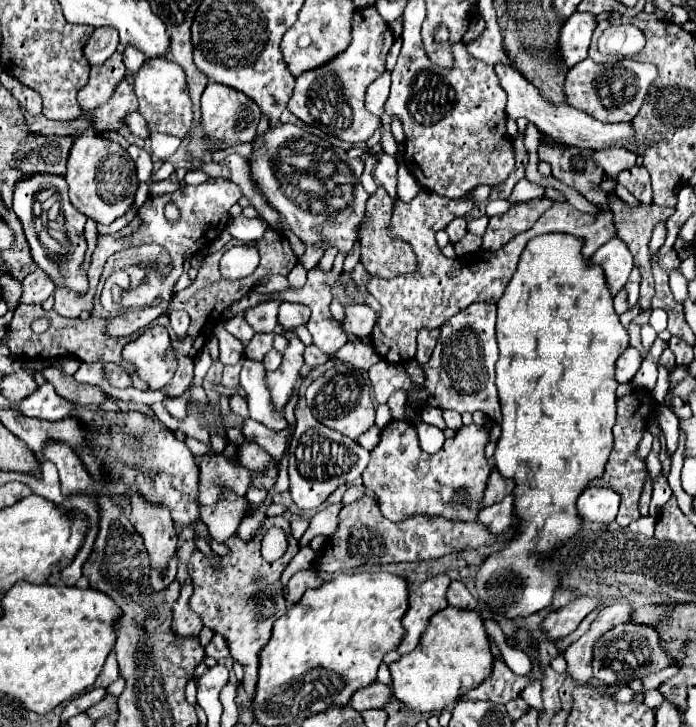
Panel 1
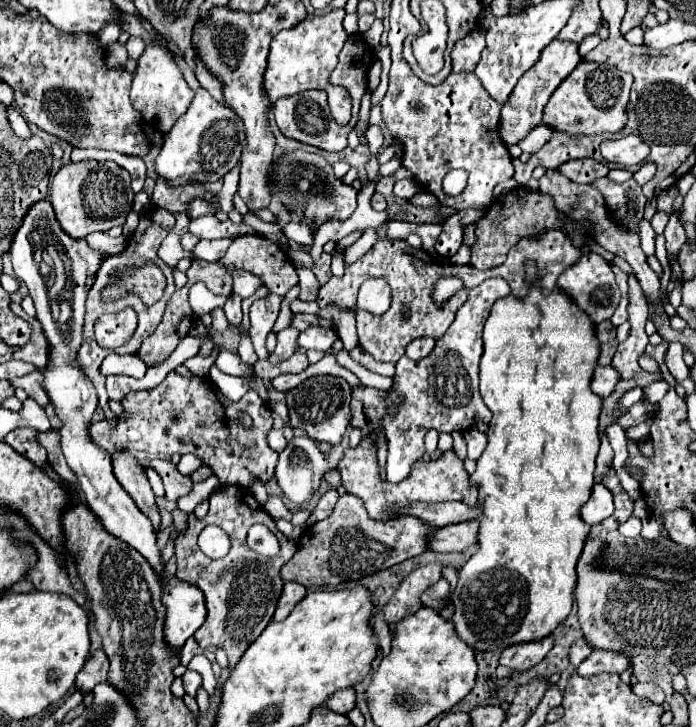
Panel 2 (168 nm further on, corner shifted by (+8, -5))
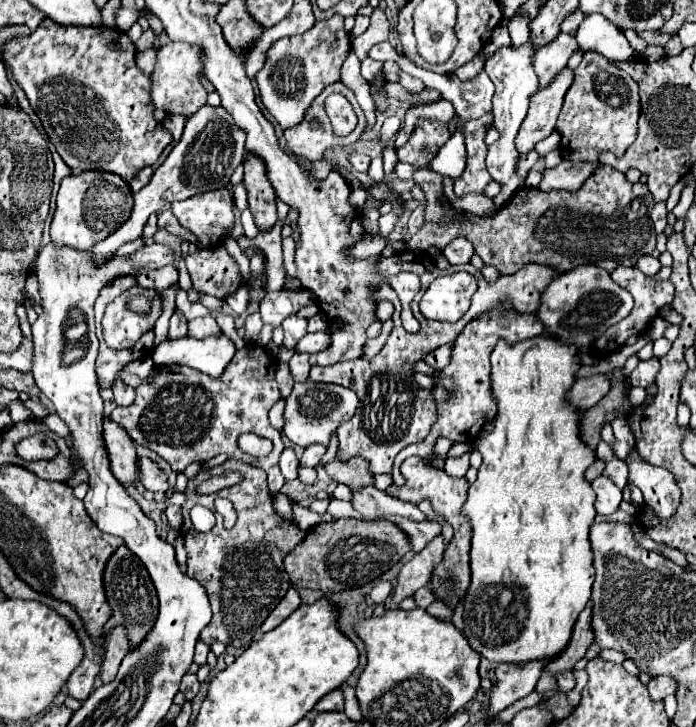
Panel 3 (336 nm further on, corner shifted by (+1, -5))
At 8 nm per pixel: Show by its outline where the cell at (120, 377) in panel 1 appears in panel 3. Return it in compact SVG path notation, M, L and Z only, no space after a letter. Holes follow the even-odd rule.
M116 382L112 386L112 390L114 390L114 400L118 406L130 406L134 402L134 388L130 388L122 382Z

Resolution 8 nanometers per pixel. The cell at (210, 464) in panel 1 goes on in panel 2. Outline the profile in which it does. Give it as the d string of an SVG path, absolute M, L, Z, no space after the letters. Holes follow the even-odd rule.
M161 458L159 460L151 460L149 466L155 468L161 474L169 500L177 502L181 496L187 496L191 492L191 488L193 488L191 476L183 476L171 460L161 460Z

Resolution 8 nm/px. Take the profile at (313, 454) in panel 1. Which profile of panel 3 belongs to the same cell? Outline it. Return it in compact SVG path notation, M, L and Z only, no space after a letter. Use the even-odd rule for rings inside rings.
M322 444L306 446L306 450L302 454L302 460L300 460L300 466L318 466L324 452L326 452L326 446L322 446Z

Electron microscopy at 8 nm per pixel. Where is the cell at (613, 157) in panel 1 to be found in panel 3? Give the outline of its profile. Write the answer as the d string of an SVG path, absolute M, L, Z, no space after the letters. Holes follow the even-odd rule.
M560 162L556 168L544 170L542 182L538 184L540 190L578 190L582 186L582 180L594 172L598 164L566 164Z

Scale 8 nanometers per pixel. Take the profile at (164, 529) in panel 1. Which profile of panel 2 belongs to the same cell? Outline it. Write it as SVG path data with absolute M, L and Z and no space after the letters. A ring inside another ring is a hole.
M115 452L113 472L115 472L119 484L133 498L137 508L151 520L153 530L157 532L161 526L161 514L159 514L157 504L155 504L155 494L149 486L149 480L145 476L143 466L139 466L137 460L133 456L129 456L127 452Z

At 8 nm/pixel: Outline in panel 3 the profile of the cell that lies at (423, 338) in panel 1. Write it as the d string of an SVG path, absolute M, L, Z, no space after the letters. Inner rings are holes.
M446 344L446 346L436 348L434 352L430 352L424 362L438 368L438 370L442 370L442 368L446 368L450 364L450 354L452 354L452 344Z

